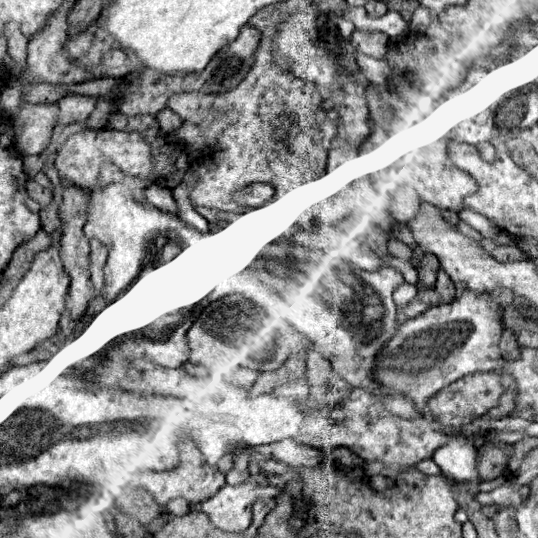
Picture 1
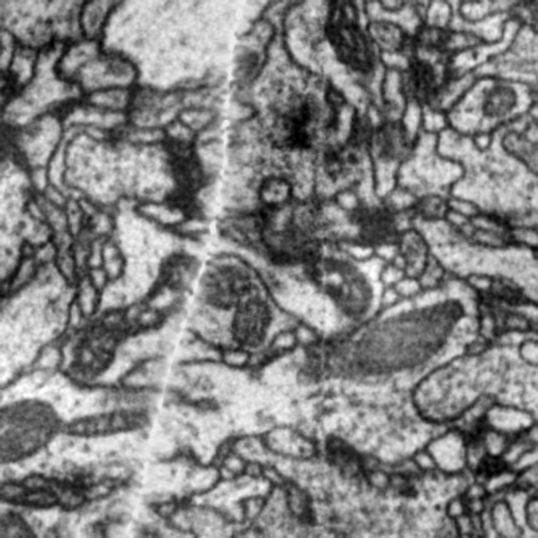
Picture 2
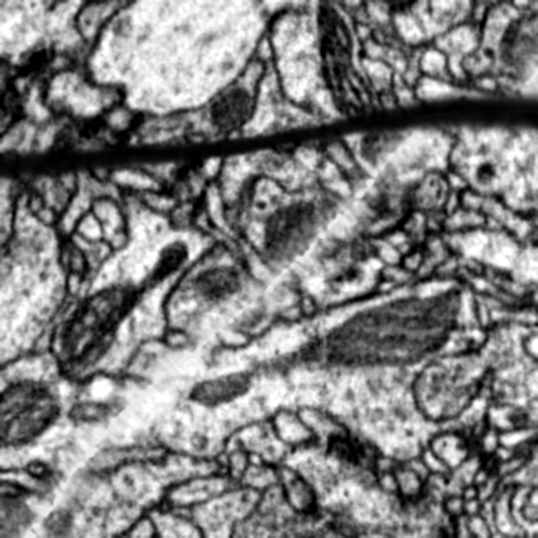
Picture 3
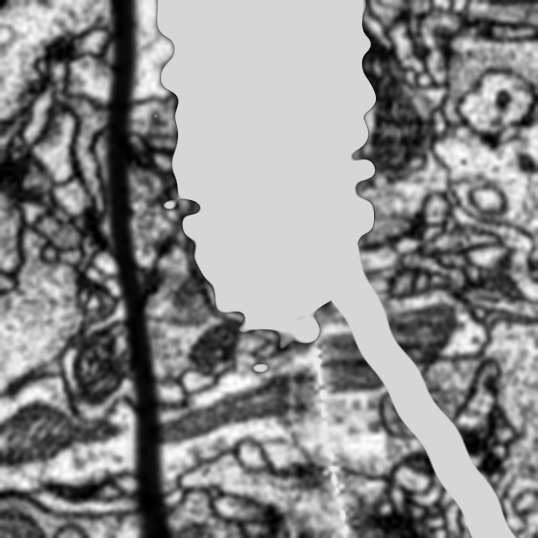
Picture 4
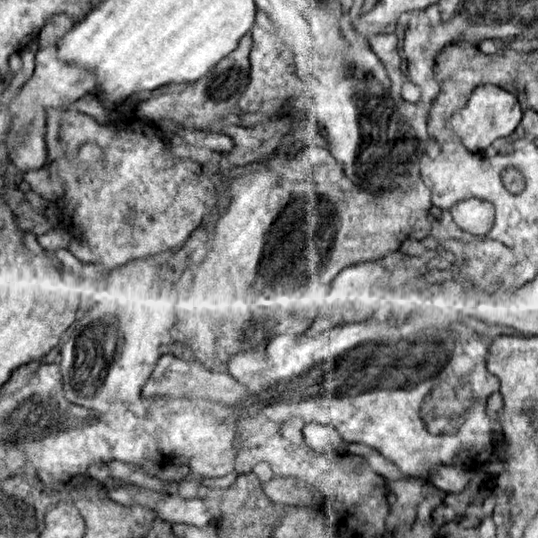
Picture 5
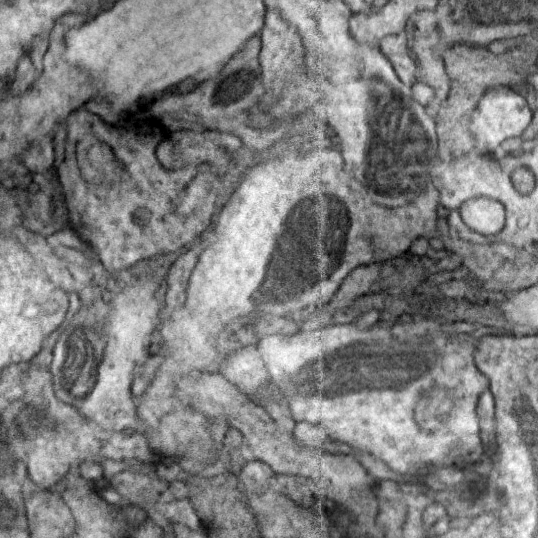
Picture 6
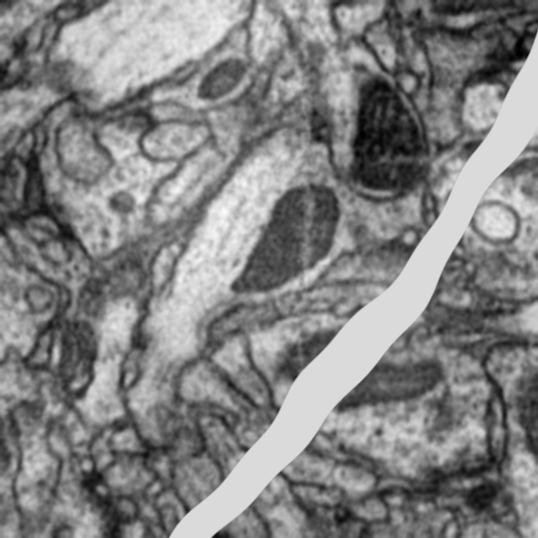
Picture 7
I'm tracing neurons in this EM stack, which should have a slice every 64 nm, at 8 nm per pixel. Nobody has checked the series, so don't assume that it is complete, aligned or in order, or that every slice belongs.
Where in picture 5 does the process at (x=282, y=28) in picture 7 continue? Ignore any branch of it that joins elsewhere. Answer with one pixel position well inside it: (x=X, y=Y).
(x=273, y=86)

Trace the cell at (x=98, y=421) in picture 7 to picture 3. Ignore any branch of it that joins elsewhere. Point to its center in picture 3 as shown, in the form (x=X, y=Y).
(x=125, y=304)

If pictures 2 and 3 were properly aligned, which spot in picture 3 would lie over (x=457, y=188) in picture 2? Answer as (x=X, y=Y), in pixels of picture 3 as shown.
(x=458, y=159)

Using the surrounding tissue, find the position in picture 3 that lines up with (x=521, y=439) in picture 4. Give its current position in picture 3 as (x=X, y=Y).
(x=517, y=442)

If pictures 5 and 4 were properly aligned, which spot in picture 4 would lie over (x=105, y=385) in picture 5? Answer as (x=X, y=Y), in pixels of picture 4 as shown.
(x=113, y=396)

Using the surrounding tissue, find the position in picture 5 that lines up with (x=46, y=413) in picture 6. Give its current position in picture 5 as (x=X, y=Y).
(x=55, y=414)

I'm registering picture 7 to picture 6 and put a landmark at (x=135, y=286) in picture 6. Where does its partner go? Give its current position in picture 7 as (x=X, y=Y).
(x=120, y=275)

